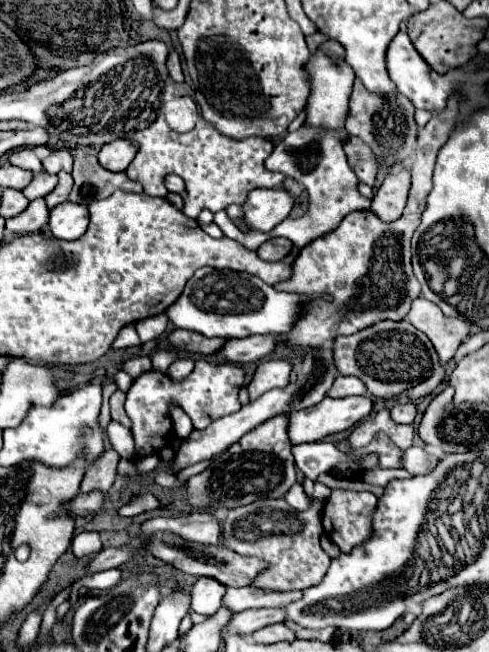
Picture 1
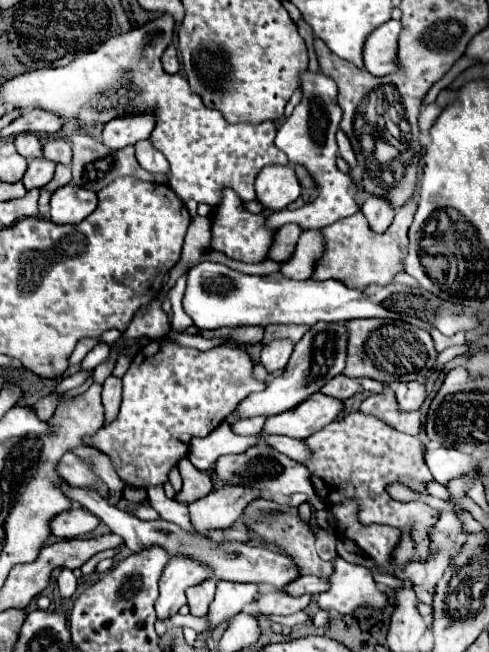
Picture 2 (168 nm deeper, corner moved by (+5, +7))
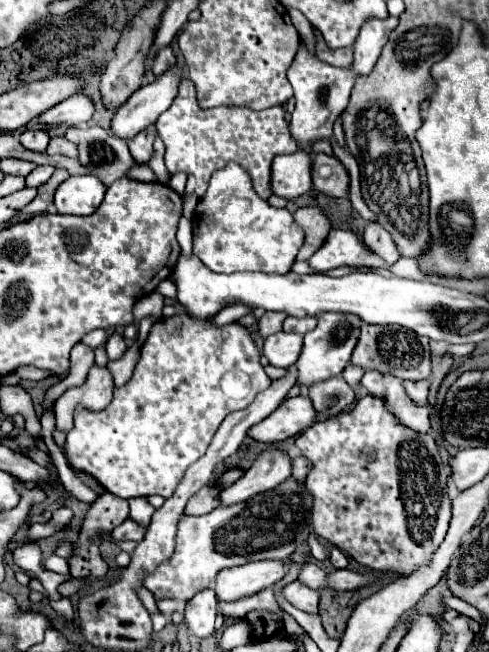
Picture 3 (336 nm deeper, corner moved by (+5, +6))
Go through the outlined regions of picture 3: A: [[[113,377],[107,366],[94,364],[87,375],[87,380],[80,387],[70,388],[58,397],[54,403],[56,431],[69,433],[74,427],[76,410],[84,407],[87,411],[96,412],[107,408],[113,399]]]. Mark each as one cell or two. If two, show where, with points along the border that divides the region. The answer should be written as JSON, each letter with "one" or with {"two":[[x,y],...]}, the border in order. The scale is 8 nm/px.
{"A":"one"}

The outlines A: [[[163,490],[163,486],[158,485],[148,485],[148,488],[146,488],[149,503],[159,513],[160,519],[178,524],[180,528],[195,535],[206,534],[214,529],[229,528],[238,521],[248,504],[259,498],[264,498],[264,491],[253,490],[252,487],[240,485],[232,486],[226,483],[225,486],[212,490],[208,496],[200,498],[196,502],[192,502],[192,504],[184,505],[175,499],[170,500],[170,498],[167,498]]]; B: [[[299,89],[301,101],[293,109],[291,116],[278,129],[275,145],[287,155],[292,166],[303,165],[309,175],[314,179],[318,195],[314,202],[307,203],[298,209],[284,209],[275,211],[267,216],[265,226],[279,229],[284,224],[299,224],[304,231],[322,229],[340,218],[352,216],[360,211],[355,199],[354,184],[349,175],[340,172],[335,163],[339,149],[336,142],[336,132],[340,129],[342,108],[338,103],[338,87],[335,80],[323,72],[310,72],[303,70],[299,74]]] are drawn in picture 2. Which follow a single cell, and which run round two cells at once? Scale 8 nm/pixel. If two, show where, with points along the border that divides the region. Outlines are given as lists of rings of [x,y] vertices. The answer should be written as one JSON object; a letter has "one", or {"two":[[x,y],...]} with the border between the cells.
{"A":{"two":[[188,505],[187,514],[191,524],[199,533]]},"B":"one"}

